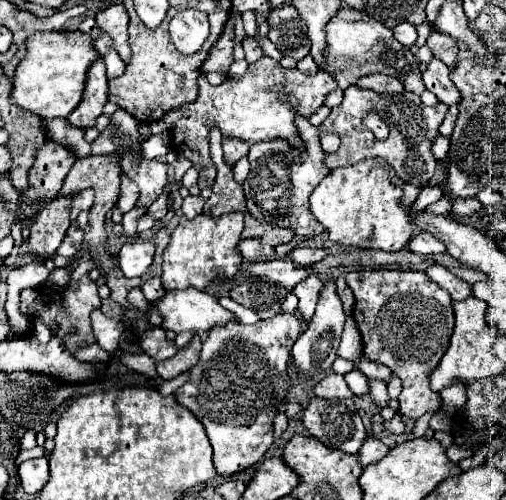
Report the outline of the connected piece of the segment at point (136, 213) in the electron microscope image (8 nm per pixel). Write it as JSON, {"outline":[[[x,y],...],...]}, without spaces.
{"outline":[[[132,209],[124,215],[122,219],[122,227],[124,227],[124,233],[132,239],[138,239],[138,231],[136,231],[136,219],[144,213],[144,209]]]}

